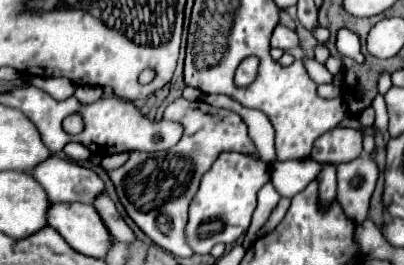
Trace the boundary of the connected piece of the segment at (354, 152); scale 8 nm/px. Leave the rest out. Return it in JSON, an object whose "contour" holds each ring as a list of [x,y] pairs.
{"contour":[[[334,127],[320,135],[312,149],[312,159],[318,163],[344,163],[362,155],[362,131],[350,127]]]}

